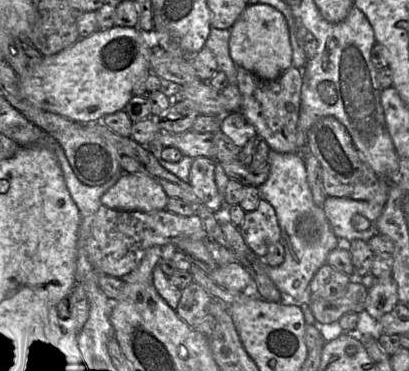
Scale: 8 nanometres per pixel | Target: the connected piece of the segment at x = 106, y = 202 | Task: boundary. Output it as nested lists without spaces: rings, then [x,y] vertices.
[[[123,173],[119,181],[101,198],[101,205],[121,212],[150,213],[166,208],[169,197],[162,187],[151,177],[144,174]]]

